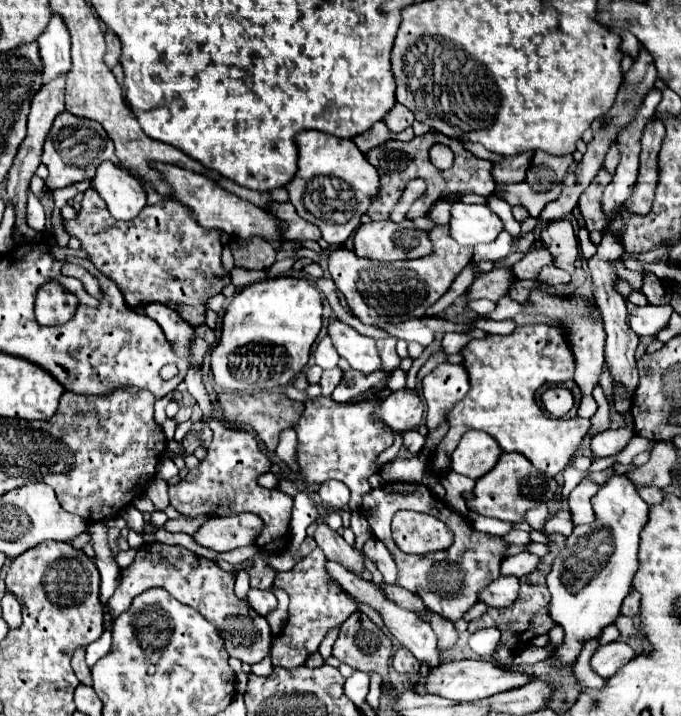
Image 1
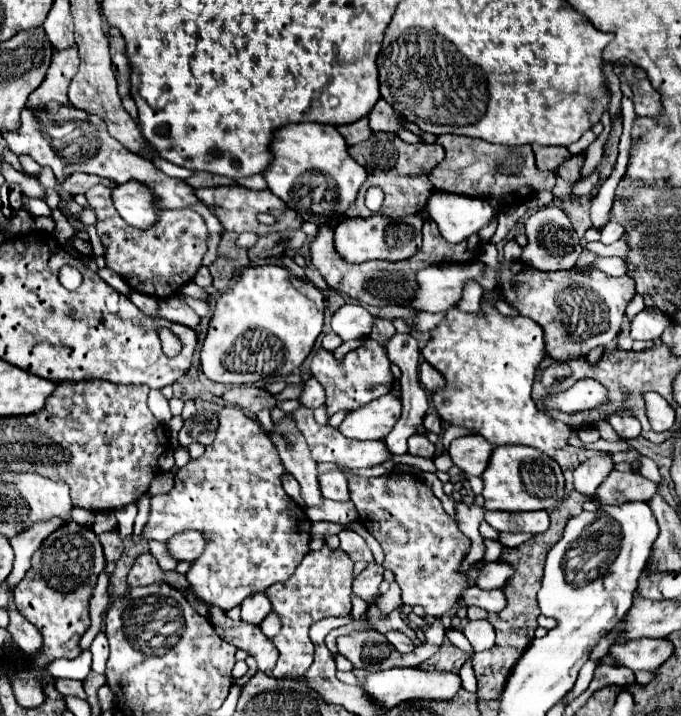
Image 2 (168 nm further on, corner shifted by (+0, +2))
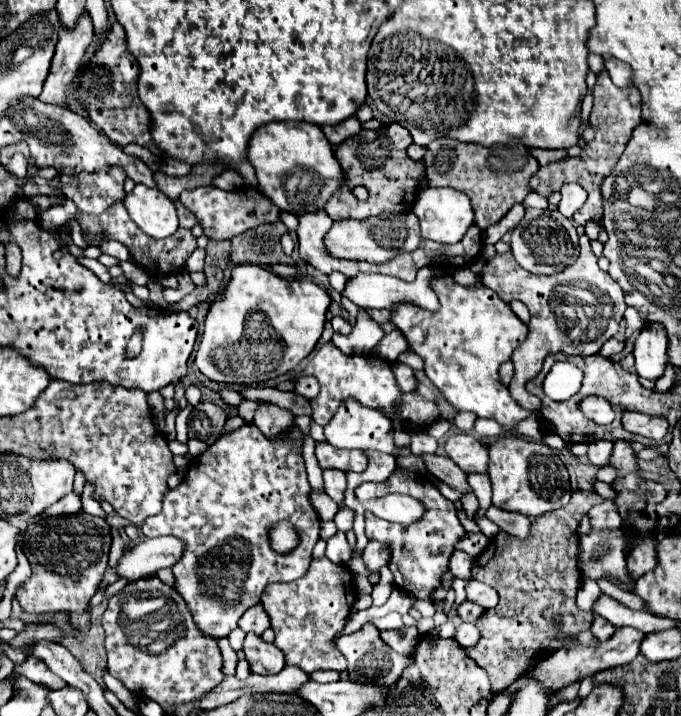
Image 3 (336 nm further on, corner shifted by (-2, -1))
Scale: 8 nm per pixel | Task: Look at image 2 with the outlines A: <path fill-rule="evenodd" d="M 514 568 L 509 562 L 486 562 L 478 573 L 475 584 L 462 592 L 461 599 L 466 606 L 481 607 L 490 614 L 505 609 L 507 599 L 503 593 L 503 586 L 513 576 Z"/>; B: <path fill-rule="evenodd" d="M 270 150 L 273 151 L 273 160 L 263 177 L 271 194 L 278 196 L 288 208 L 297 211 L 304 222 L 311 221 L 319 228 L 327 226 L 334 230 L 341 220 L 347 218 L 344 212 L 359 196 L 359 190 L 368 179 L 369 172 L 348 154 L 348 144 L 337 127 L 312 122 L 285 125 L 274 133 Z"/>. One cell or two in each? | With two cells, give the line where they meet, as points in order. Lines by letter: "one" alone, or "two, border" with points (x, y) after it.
A: two, border (474, 584), (484, 589), (502, 588)
B: one

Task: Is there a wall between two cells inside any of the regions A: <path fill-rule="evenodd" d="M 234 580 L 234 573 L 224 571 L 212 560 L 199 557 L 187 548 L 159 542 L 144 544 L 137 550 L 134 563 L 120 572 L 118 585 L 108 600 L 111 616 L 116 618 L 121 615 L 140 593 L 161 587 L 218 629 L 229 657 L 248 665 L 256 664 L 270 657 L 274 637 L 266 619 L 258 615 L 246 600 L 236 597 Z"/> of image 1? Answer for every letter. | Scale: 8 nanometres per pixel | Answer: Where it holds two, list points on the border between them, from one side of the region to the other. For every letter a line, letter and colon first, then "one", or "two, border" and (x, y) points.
A: one

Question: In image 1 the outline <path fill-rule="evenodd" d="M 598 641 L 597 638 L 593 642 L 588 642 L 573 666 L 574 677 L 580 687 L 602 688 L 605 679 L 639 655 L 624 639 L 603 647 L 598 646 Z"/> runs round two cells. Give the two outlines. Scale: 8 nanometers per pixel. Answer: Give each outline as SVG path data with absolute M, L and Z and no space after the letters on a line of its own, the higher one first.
M598 638L594 639L593 642L588 642L585 645L585 650L582 650L582 654L578 656L575 665L573 666L573 673L578 685L583 688L594 688L599 689L605 684L605 679L600 677L598 673L592 670L590 666L591 659L594 656L598 646Z
M620 639L597 648L591 659L590 666L600 677L607 679L614 675L615 671L625 667L637 655L639 653L634 651L626 640Z

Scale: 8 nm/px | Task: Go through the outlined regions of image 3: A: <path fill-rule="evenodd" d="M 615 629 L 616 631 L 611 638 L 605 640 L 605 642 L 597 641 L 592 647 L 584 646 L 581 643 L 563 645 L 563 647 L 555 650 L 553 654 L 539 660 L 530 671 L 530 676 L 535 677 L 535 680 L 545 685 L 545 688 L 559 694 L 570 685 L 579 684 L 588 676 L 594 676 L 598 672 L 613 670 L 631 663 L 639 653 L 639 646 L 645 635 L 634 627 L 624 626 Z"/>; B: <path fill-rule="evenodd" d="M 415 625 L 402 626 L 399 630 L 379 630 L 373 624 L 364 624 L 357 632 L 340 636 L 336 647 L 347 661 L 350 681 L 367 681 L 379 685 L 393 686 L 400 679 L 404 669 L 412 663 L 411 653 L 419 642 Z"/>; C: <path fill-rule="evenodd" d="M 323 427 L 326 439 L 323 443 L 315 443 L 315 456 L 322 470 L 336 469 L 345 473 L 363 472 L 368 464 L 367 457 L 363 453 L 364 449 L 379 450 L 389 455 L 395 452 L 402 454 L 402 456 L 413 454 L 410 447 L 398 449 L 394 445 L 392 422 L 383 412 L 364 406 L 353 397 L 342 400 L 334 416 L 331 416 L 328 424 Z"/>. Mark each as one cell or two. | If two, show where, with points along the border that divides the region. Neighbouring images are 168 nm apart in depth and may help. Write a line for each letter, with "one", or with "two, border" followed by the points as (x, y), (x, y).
A: one
B: two, border (379, 632), (379, 636), (396, 651), (404, 655), (410, 655)
C: two, border (325, 441), (338, 448), (359, 448), (362, 451)

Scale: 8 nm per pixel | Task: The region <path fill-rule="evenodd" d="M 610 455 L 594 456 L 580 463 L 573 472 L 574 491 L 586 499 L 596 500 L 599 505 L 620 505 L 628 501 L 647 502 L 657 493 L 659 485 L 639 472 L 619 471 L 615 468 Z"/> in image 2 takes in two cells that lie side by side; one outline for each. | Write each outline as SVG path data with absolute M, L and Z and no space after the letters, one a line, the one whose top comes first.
M610 455L594 456L580 463L573 472L574 491L586 499L596 500L598 486L603 483L610 471L615 468Z
M610 471L596 491L599 505L620 505L628 501L647 502L659 485L639 472Z

